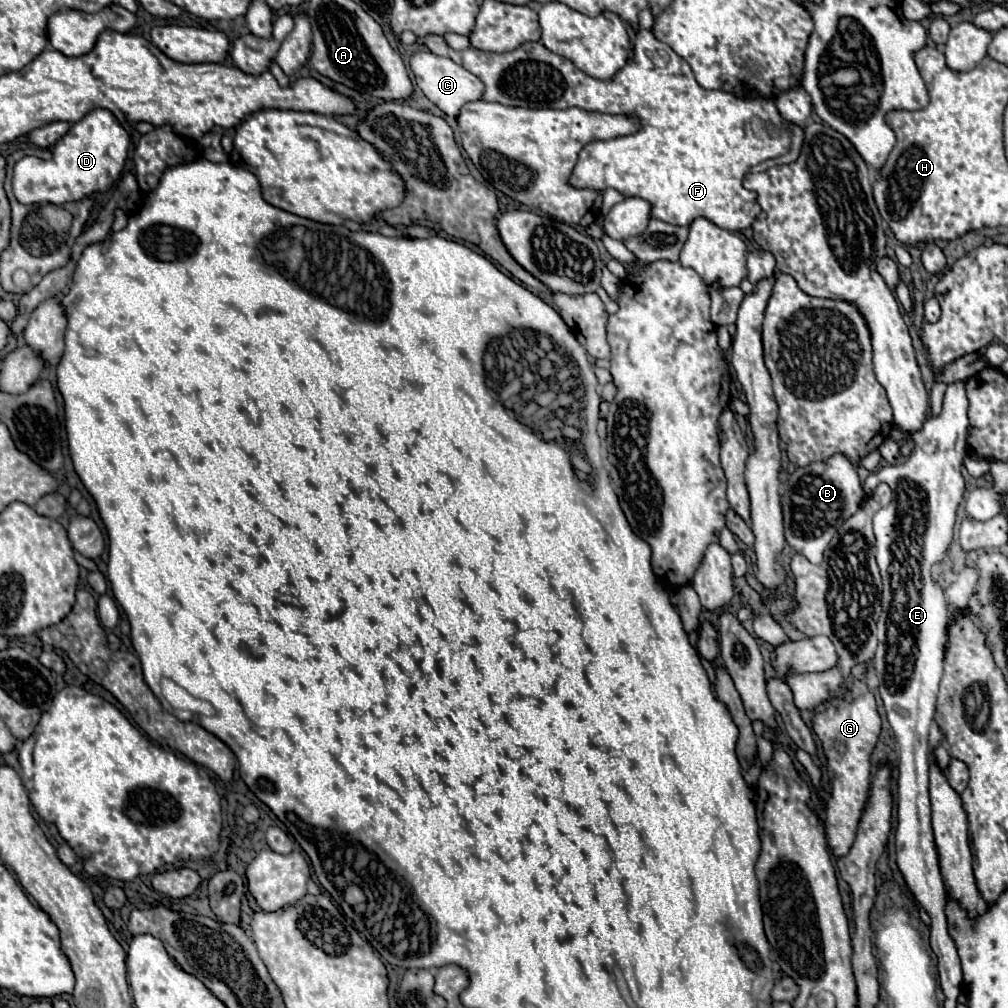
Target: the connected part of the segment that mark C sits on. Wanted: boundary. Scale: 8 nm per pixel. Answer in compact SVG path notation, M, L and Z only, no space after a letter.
M419 49L411 55L409 65L411 65L415 81L421 87L421 91L425 93L425 97L451 117L457 117L461 105L481 99L481 89L483 89L481 81L473 73L469 73L465 67L457 65L455 61L451 61L447 57L435 55L429 49Z

